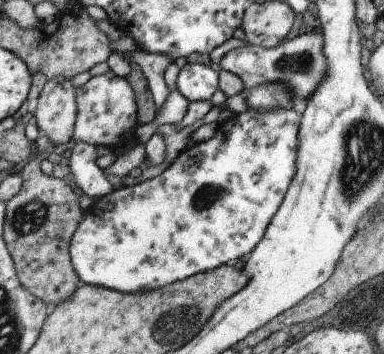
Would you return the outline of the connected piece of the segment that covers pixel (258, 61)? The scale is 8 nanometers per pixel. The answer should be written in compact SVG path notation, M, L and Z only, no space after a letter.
M319 28L293 39L283 40L272 48L251 45L235 48L221 56L216 68L234 73L242 81L243 90L256 88L269 83L270 80L278 80L288 88L292 101L306 102L326 75L326 57L322 52L323 42L322 29Z

